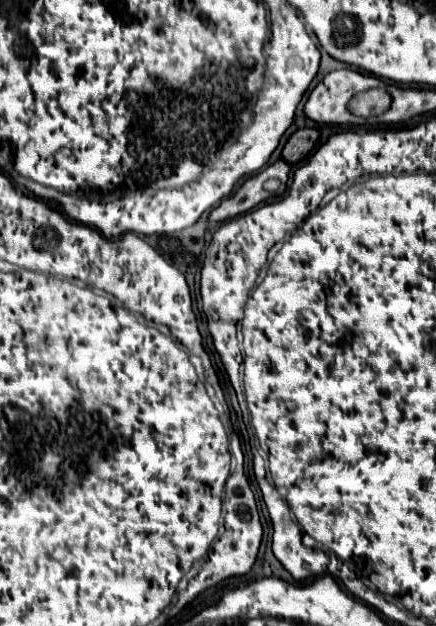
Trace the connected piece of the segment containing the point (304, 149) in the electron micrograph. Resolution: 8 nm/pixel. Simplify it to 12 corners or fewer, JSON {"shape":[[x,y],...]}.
{"shape":[[318,128],[296,130],[282,150],[282,158],[296,164],[312,152]]}

